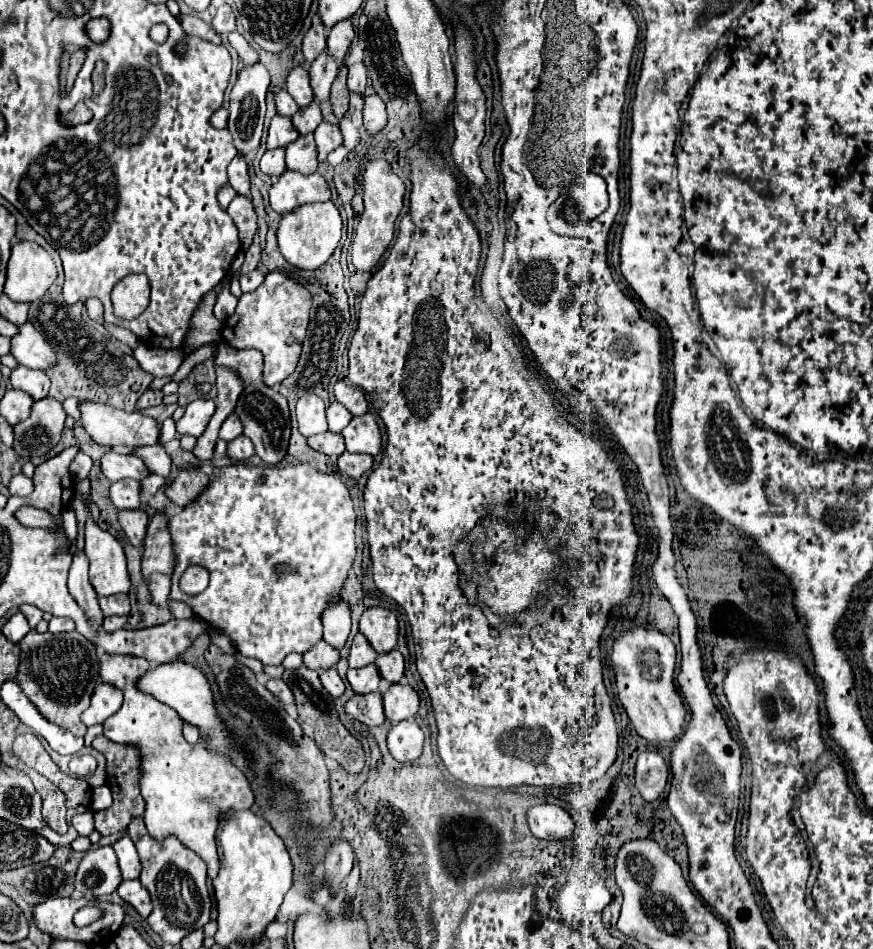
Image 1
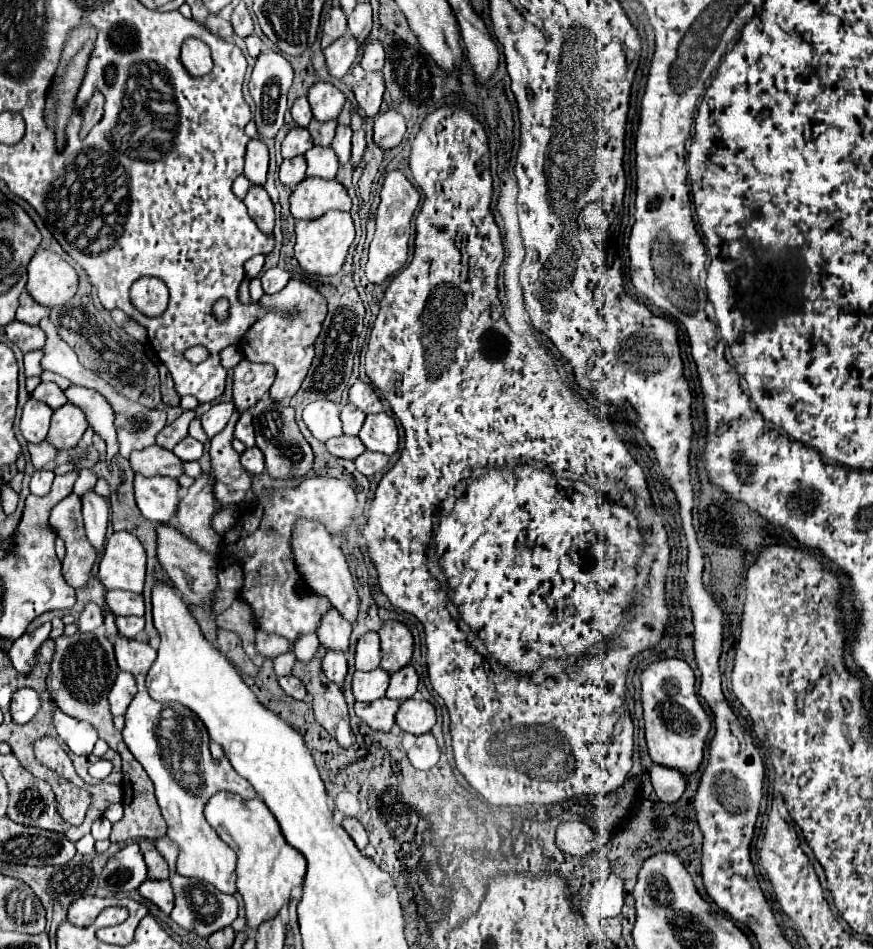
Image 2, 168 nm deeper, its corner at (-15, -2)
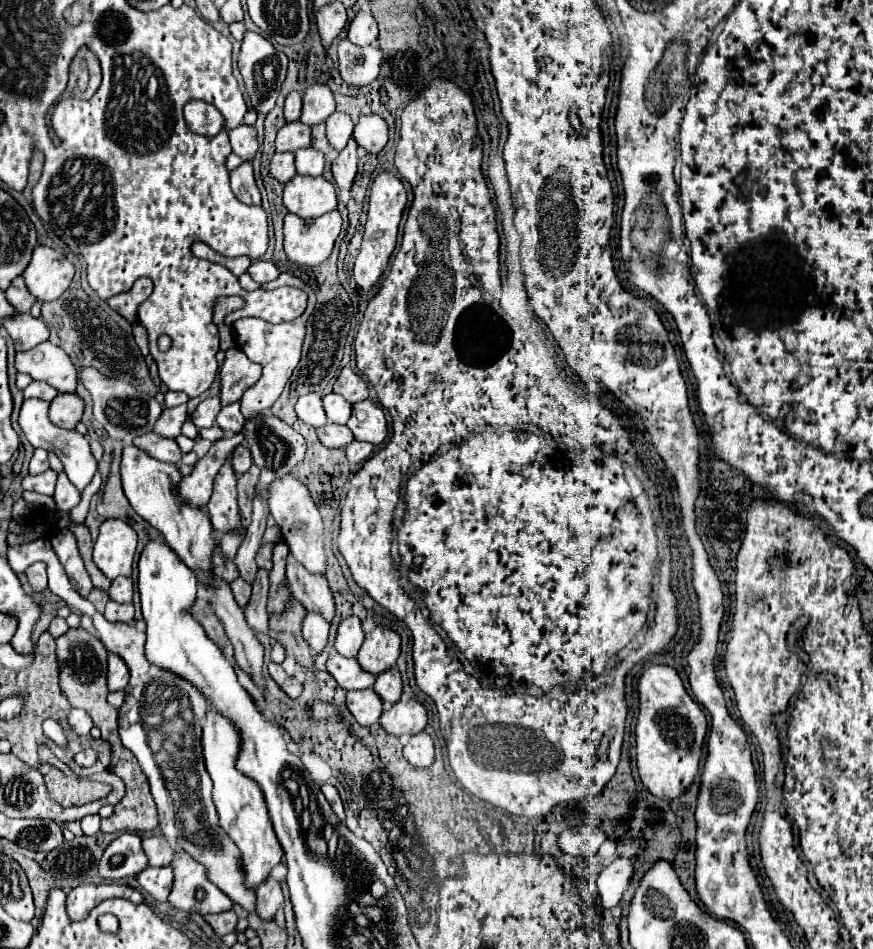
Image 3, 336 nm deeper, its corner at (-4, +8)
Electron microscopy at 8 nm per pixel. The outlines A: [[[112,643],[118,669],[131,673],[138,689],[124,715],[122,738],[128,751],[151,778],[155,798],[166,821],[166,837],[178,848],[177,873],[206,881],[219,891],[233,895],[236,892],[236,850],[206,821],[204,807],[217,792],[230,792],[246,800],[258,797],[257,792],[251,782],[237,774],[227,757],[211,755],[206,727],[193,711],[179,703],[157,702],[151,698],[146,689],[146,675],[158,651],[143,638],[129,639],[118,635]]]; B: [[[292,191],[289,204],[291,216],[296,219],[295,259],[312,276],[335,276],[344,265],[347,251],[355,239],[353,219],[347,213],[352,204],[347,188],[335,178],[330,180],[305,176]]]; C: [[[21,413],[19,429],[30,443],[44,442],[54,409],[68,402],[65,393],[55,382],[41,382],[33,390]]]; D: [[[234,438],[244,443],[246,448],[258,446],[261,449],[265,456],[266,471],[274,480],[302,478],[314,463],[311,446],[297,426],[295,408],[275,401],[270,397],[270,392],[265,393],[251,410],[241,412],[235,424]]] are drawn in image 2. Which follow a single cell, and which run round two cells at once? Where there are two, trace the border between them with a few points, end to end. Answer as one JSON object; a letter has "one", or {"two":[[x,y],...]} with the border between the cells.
{"A":"one","B":{"two":[[347,211],[331,209],[316,218],[296,220]]},"C":{"two":[[31,396],[41,400],[52,410]]},"D":{"two":[[251,410],[253,428],[256,445]]}}

